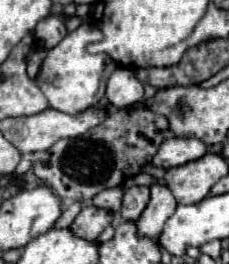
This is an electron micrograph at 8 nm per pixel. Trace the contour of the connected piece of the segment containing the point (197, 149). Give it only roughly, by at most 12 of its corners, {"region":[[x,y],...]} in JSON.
{"region":[[165,139],[153,167],[179,167],[207,153],[199,139]]}

